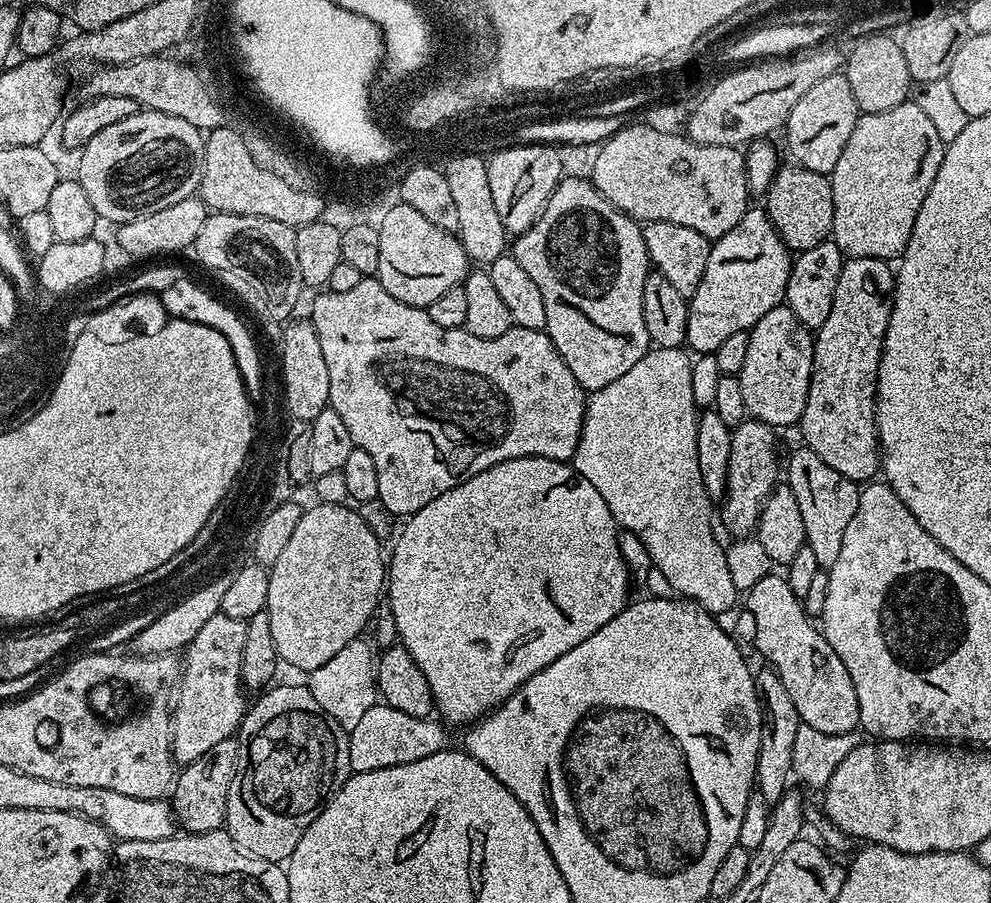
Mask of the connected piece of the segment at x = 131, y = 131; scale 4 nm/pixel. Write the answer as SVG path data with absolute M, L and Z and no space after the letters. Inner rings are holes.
M141 110L130 118L122 118L122 122L114 122L114 126L106 126L106 130L98 130L94 138L84 143L78 152L78 179L82 190L86 190L86 195L90 197L97 217L101 221L113 220L113 225L119 226L127 220L166 210L166 206L174 206L174 202L182 202L182 198L193 195L199 189L202 178L204 141L201 129L190 126L190 122L185 122L183 118Z

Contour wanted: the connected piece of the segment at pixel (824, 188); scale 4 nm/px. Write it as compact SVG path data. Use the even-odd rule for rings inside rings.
M797 164L781 165L764 194L764 209L789 251L801 252L831 237L834 220L832 181L829 175Z

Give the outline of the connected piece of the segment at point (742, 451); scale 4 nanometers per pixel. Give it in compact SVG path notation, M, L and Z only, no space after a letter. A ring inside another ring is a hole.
M746 418L737 428L731 429L732 445L728 463L728 489L724 491L722 503L718 508L718 520L736 538L744 538L755 533L756 523L762 514L766 498L778 486L782 476L782 456L776 453L777 433L761 420Z

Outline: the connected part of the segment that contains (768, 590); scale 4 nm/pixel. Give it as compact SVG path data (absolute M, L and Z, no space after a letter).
M769 574L754 582L752 588L747 589L746 606L750 614L754 614L756 627L756 649L764 655L765 661L781 679L782 685L790 694L794 707L798 712L801 724L820 730L824 734L846 735L855 733L860 728L858 714L858 694L854 694L854 682L850 682L850 674L846 674L846 666L842 666L842 658L834 654L834 646L826 642L823 631L814 625L813 617L804 609L801 597L790 590L787 579L783 575Z

